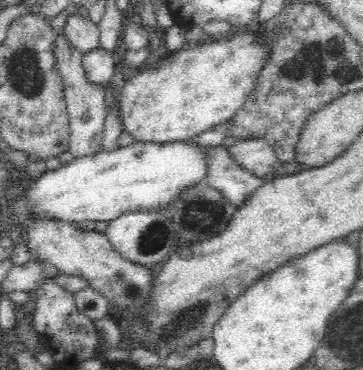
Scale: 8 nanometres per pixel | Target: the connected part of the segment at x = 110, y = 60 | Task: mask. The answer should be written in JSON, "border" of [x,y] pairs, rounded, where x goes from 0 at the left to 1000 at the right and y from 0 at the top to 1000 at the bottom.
{"border":[[[278,124],[262,130],[262,135],[234,141],[229,176],[240,219],[264,232],[300,235],[306,211],[311,211],[314,181],[325,168],[322,157]]]}

